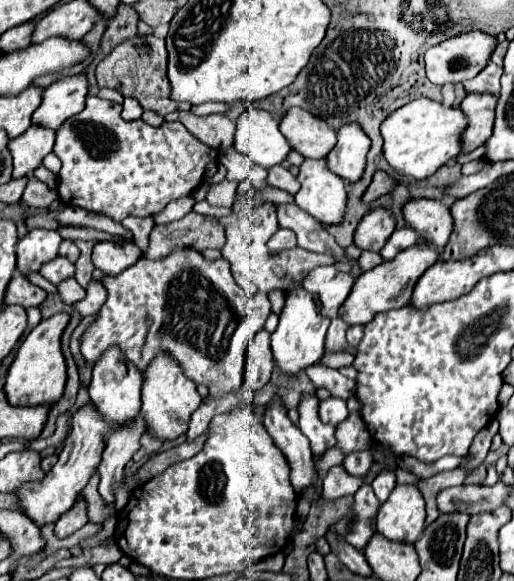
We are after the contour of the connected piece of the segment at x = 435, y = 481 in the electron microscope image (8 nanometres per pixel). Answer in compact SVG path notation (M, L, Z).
M463 465L457 467L455 471L445 471L445 473L437 473L429 479L419 479L415 483L415 487L423 493L426 502L426 513L427 517L425 519L425 527L432 523L439 517L440 512L437 508L437 503L435 502L435 497L441 489L445 487L451 487L451 485L461 485L465 479L465 469Z

